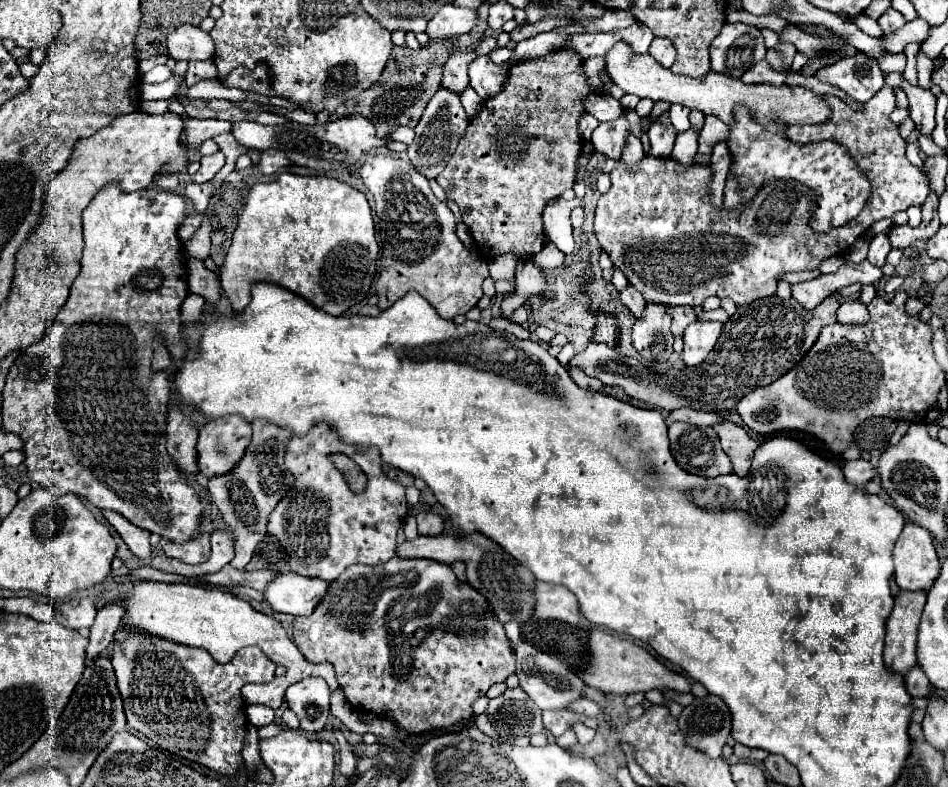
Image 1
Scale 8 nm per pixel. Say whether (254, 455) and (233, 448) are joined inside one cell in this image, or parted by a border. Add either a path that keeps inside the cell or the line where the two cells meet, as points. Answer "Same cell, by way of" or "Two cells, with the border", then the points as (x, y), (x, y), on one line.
Two cells, with the border (210, 479), (230, 473), (239, 463), (252, 438), (250, 423)

